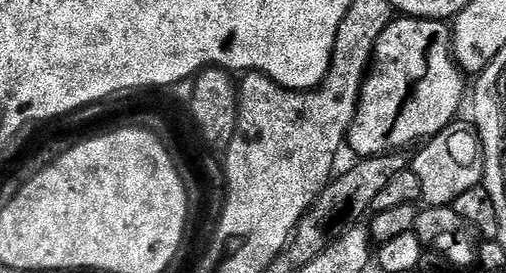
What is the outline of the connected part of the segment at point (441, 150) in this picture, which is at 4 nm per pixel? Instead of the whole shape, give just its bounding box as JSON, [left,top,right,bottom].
[411,123,485,207]

